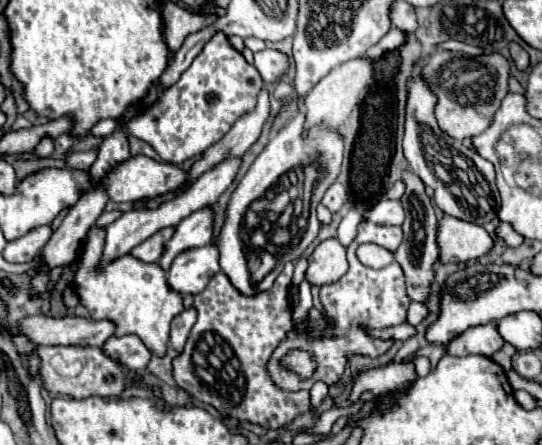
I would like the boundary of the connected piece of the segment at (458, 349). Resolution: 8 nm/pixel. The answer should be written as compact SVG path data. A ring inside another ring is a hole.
M495 322L475 326L471 330L465 330L457 338L453 338L447 346L447 354L451 356L467 356L467 354L483 354L491 356L493 352L501 350L503 338L499 338L499 332L495 330Z

